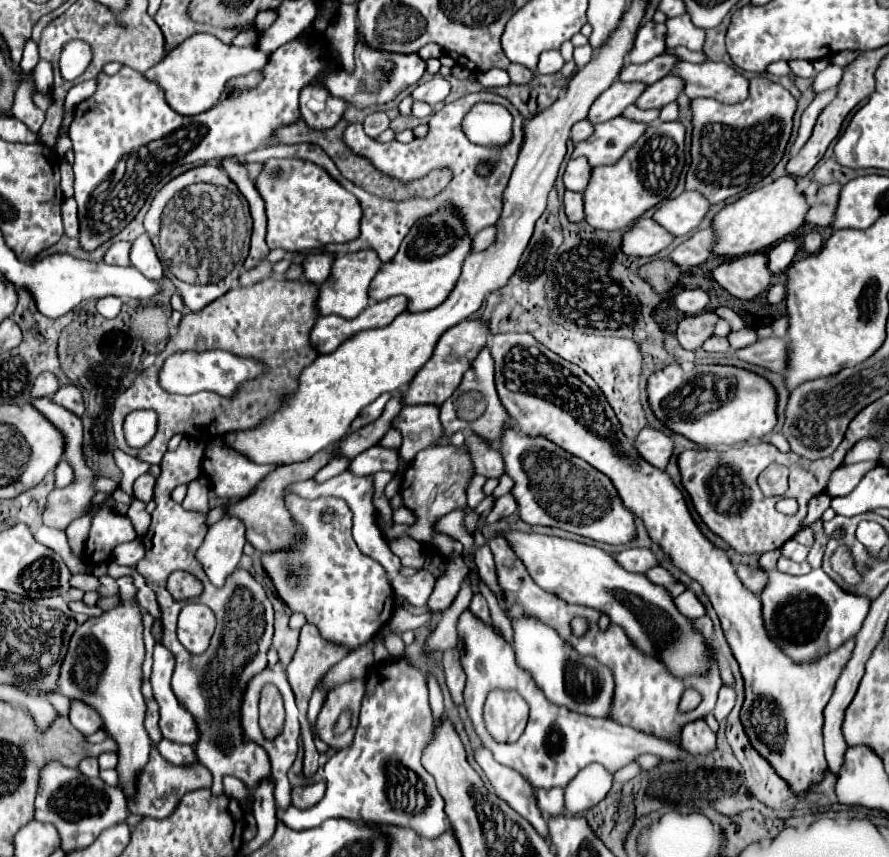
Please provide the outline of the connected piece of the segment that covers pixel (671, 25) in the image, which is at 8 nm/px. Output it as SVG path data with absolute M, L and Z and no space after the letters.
M688 14L666 20L666 46L668 48L684 46L688 50L702 50L704 38L706 38L706 32L696 28L690 22Z

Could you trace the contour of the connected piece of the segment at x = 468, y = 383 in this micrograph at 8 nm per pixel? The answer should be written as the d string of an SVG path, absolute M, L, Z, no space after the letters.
M484 348L478 358L472 362L470 370L464 374L456 394L450 398L450 404L440 406L440 422L448 434L454 434L462 430L464 434L476 434L488 444L500 444L500 438L504 436L504 428L512 426L510 414L500 406L496 388L494 388L494 362L490 356L490 350Z

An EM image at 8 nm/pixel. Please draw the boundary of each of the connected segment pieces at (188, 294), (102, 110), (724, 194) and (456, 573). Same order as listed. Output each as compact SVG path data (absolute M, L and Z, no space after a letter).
M241 261L239 265L236 265L232 272L230 272L230 276L224 278L224 282L216 282L216 284L208 284L208 286L188 286L186 282L180 282L178 278L172 278L172 282L178 288L184 304L190 310L196 312L196 310L202 310L204 306L208 306L212 300L216 300L222 294L226 294L238 282L239 270L242 270L242 264Z
M320 38L320 44L304 44L302 40L292 40L280 46L270 54L268 64L264 66L264 80L260 86L252 90L244 90L240 94L232 94L224 102L218 102L210 110L196 114L192 118L184 118L176 114L168 102L164 102L164 92L156 82L148 82L144 74L124 66L118 74L108 76L100 72L96 82L96 92L80 102L74 108L74 120L70 124L68 136L74 144L74 200L78 202L80 214L80 246L86 252L96 250L120 230L124 230L144 206L150 190L168 174L174 166L194 164L194 162L220 162L224 158L242 158L250 150L256 150L268 140L272 140L272 132L278 126L292 124L300 118L298 110L298 94L310 84L328 62L328 42Z
M768 78L750 80L750 96L738 104L722 104L712 98L692 100L692 164L686 174L686 190L702 192L712 204L738 196L762 178L782 160L792 134L792 118L798 108L796 98L780 84Z
M452 558L448 562L448 570L444 572L444 576L440 576L436 580L436 586L434 586L434 592L428 600L428 608L432 612L436 610L444 610L452 604L452 600L456 598L458 590L460 590L460 584L462 584L462 578L468 574L468 568L464 564L462 558Z

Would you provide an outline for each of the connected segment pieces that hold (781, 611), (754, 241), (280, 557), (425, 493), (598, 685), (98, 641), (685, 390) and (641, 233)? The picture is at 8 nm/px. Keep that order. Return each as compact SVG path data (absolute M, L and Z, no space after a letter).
M822 568L804 576L790 576L778 570L768 574L768 586L762 592L762 614L774 642L794 660L810 662L842 642L852 640L870 610L870 598L842 590Z
M786 174L774 180L772 184L724 206L712 222L712 228L716 232L714 254L744 256L744 254L766 250L772 244L780 242L784 238L784 214L804 214L804 210L808 210L810 206L810 202L806 200L794 202L794 184L796 184L796 178Z
M286 494L284 502L296 522L304 524L306 538L300 550L262 554L262 564L278 596L292 612L302 612L310 624L318 626L322 638L350 648L366 644L368 634L378 634L392 618L394 592L386 580L386 570L356 546L348 504L340 498L306 500L296 494Z
M446 444L446 446L432 446L432 448L426 448L426 450L420 450L420 454L408 466L408 470L404 474L404 480L402 480L402 490L400 490L404 506L414 512L418 522L412 528L404 526L404 524L394 524L394 526L386 528L386 524L380 520L384 536L388 540L392 540L396 536L408 534L414 540L418 540L422 544L428 544L430 538L434 536L434 528L432 528L434 522L438 518L442 518L444 514L456 510L456 508L466 510L466 528L470 532L474 532L478 516L474 516L474 512L466 506L466 488L468 488L468 484L474 476L476 476L474 462L472 462L472 454L470 454L466 444L462 444L460 448L456 448L452 444Z
M522 616L512 622L514 628L514 650L516 660L526 668L538 688L546 698L558 706L566 706L584 716L592 718L612 718L612 698L614 698L614 678L608 666L596 662L592 656L578 654L570 644L566 644L550 626L538 622L532 616Z
M132 576L118 578L120 584L120 606L104 612L98 618L88 618L70 638L68 652L60 664L58 692L82 700L98 710L104 718L106 732L118 742L118 776L120 788L126 796L134 794L134 780L142 766L148 762L150 738L142 726L146 704L140 692L142 684L142 660L144 660L144 642L142 642L142 614L136 606L136 586Z
M670 364L648 378L648 398L658 420L662 420L670 430L684 434L688 440L696 442L702 448L758 440L770 434L778 424L778 392L772 382L752 370L738 366L698 364L690 372L684 372L680 364Z
M638 218L622 238L622 252L628 256L656 256L674 242L672 234L652 218Z

